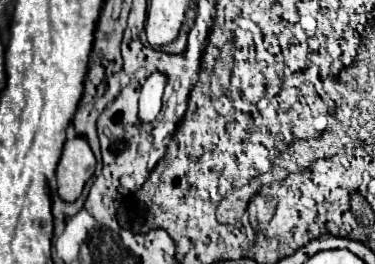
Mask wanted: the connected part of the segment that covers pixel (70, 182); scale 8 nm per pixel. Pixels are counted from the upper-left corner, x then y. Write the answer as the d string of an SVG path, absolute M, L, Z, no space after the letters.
M72 137L64 143L58 167L56 183L58 195L64 201L76 201L84 189L84 183L94 175L96 159L84 137Z

